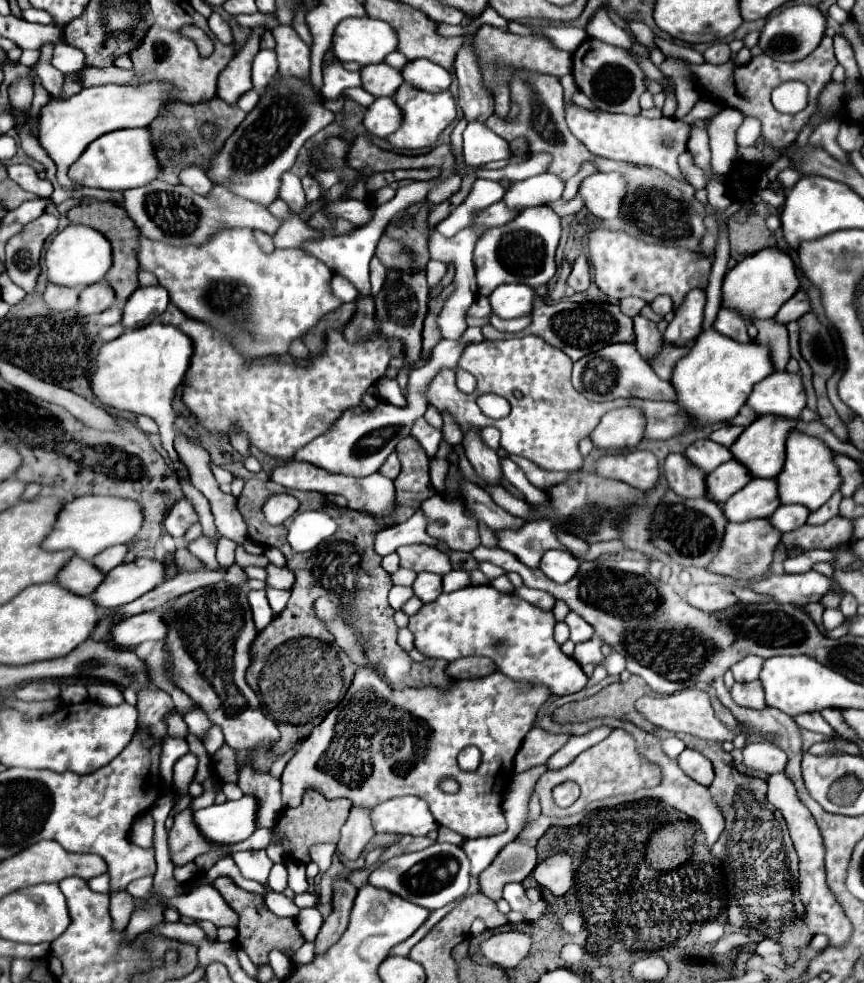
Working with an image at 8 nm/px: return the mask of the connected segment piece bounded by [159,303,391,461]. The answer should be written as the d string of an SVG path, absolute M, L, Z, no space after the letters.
M169 303L167 311L159 317L161 323L171 323L185 331L187 337L195 343L195 353L191 357L191 367L187 369L185 383L183 383L183 403L185 407L195 415L197 423L219 435L231 437L233 429L241 429L249 437L249 445L257 447L259 451L279 459L279 461L291 461L295 457L295 451L305 447L313 437L323 435L325 431L331 429L331 425L343 415L345 409L355 407L361 403L365 391L385 375L385 369L389 367L391 353L389 353L389 343L387 335L375 333L365 341L359 343L349 343L339 329L327 329L325 331L325 345L323 351L317 355L309 355L307 365L297 365L297 363L247 363L231 337L223 335L223 331L215 331L211 323L203 323L197 319L191 319L183 315L173 303Z

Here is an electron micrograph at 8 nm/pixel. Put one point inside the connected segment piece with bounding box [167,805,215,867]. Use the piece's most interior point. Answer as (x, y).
(186, 843)

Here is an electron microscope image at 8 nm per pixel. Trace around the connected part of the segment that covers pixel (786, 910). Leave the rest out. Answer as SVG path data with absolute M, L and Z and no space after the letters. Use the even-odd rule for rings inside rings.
M693 735L679 737L687 747L701 751L715 767L715 779L709 787L711 801L721 809L725 827L719 839L711 845L711 853L723 863L727 873L731 903L727 921L733 927L751 927L761 935L771 937L781 945L785 963L795 963L813 935L803 923L803 901L799 899L799 869L797 853L787 831L783 815L767 801L767 781L761 777L739 773L733 765L731 753L721 743L705 741Z

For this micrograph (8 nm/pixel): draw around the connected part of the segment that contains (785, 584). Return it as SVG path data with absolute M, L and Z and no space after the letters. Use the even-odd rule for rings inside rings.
M809 571L803 575L787 575L787 573L779 575L779 577L771 575L767 579L753 583L751 589L757 593L773 595L775 601L779 601L779 603L807 605L807 603L821 601L823 595L831 593L833 583L835 583L835 579Z

